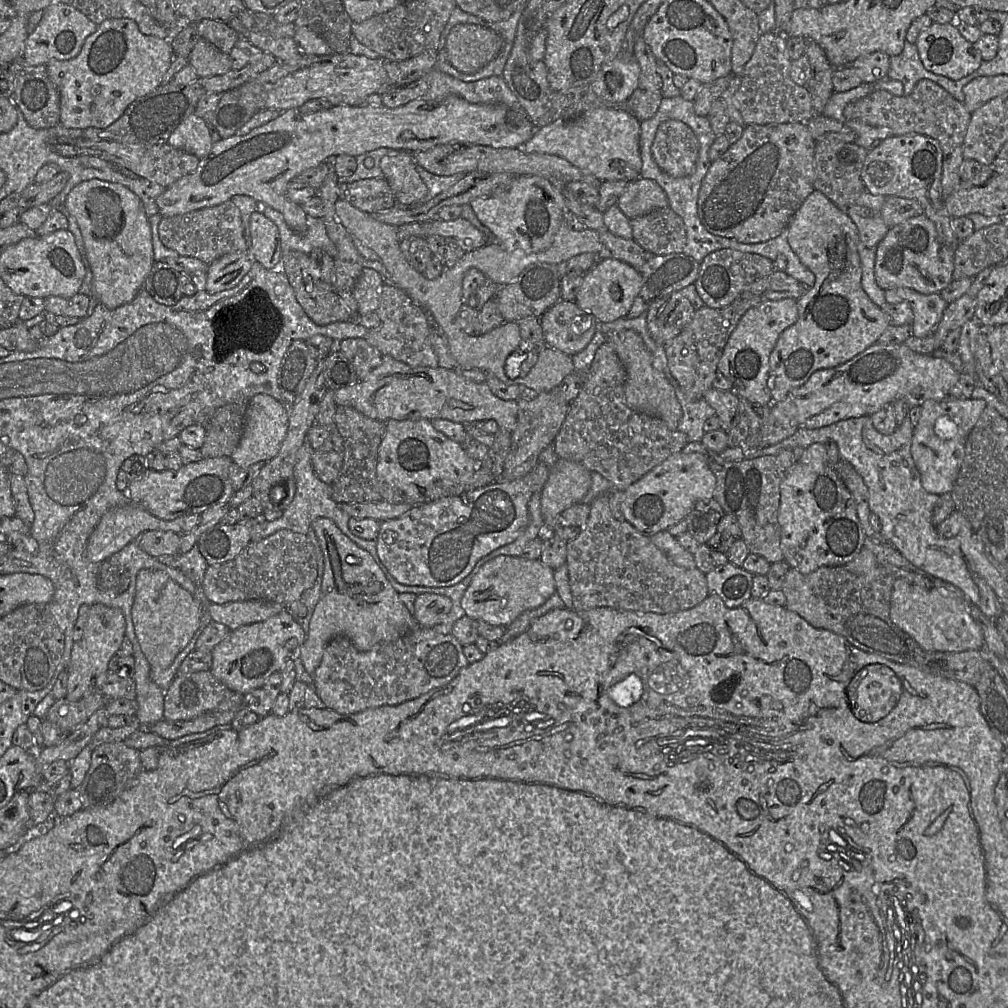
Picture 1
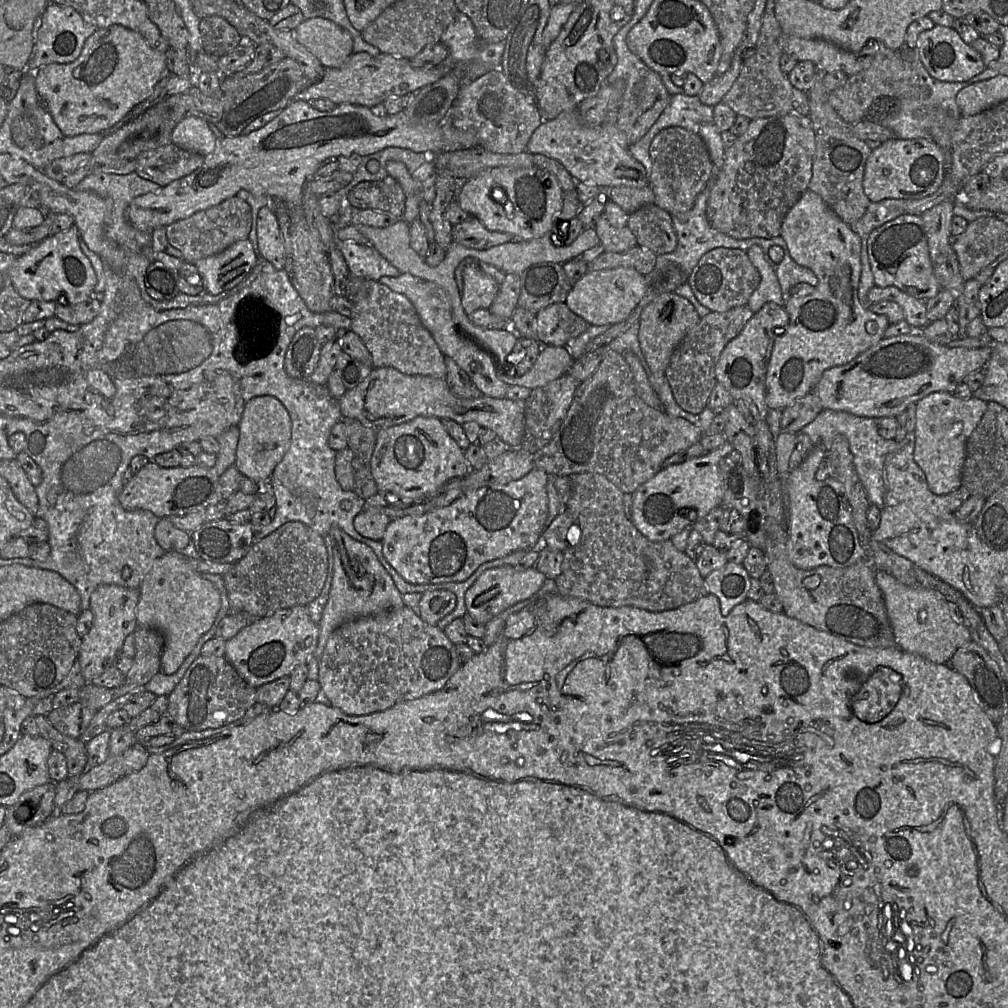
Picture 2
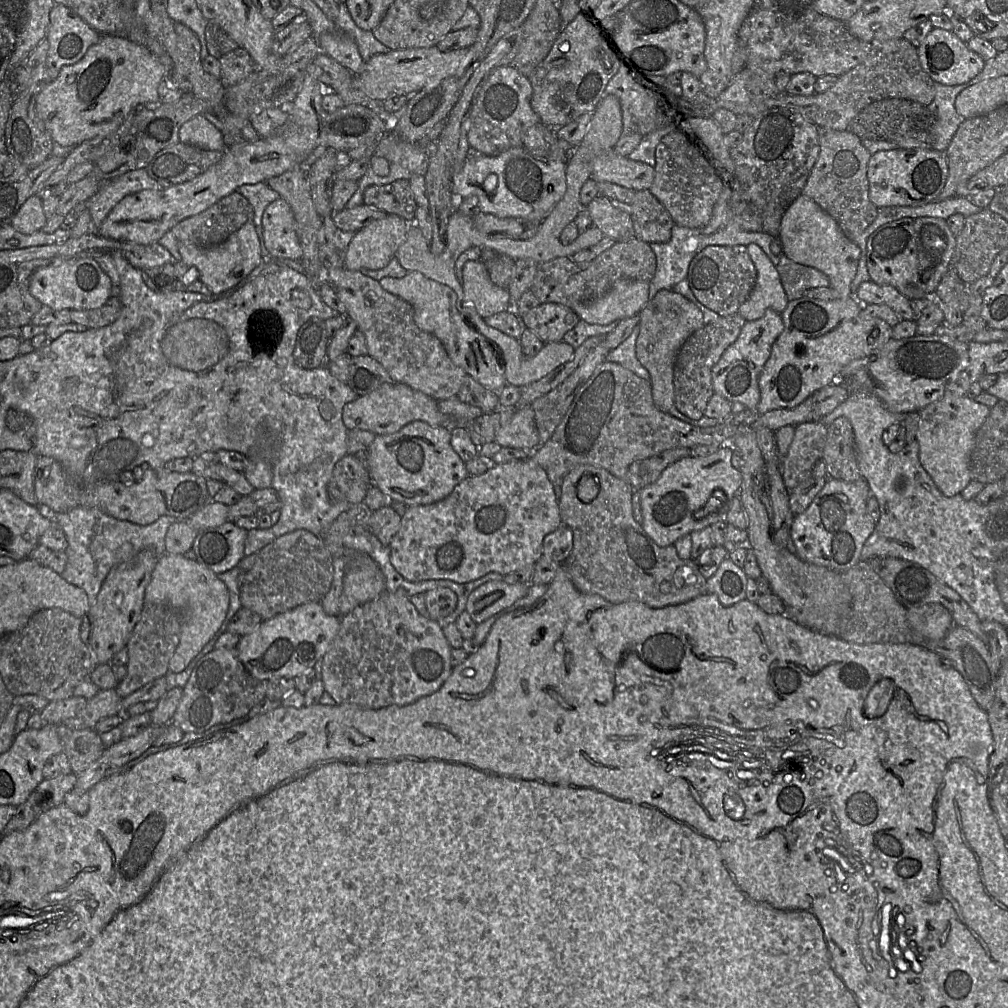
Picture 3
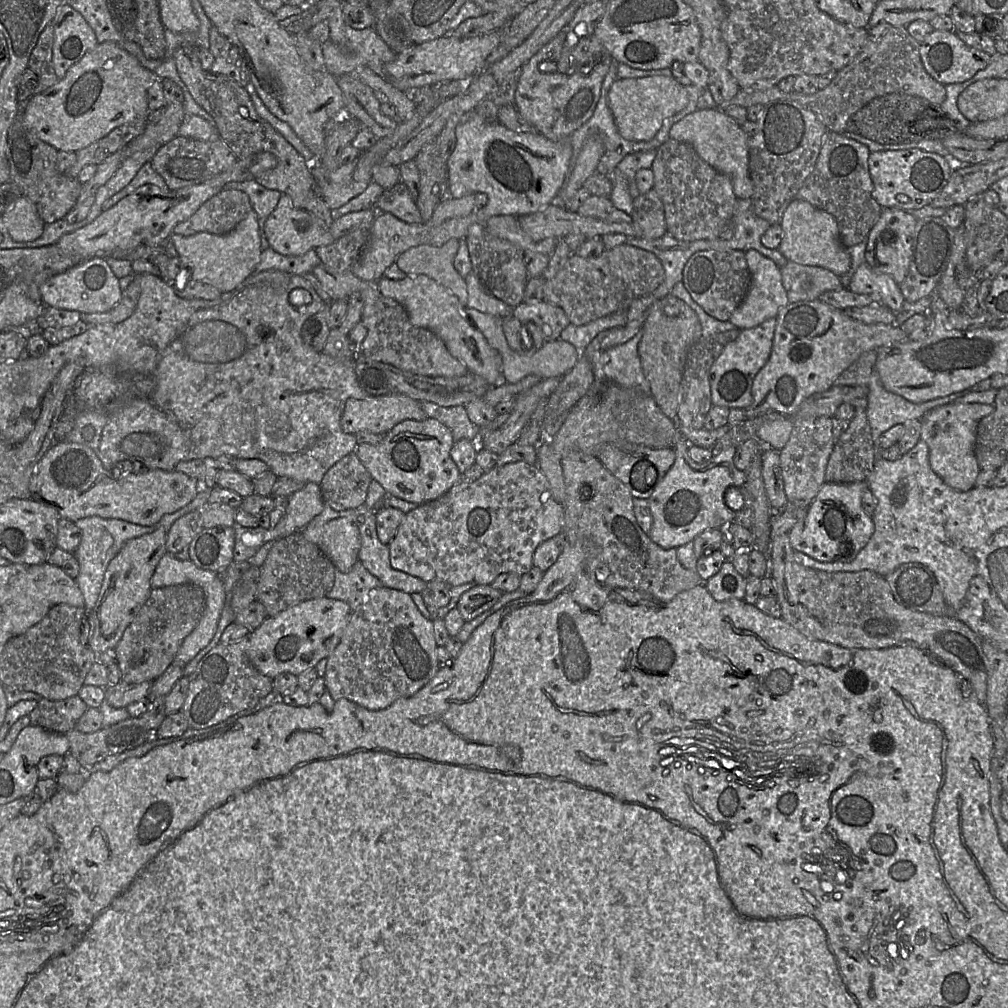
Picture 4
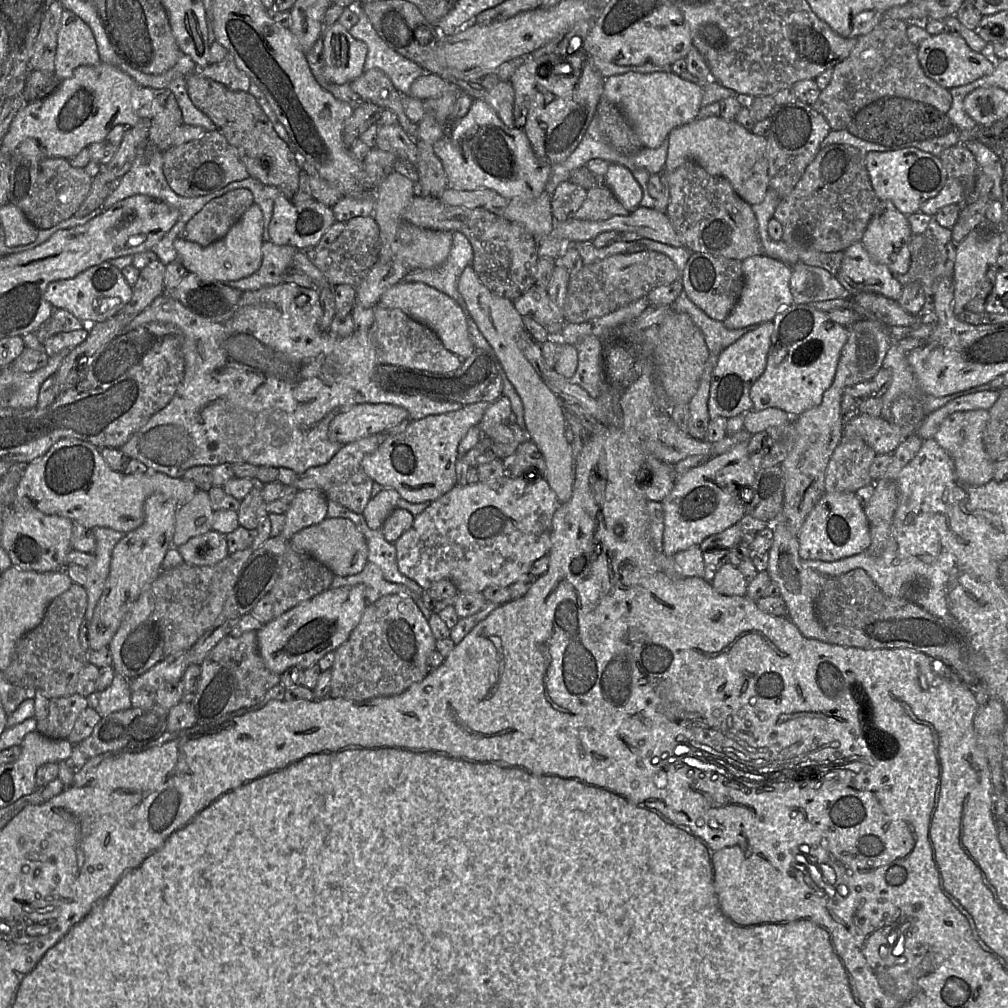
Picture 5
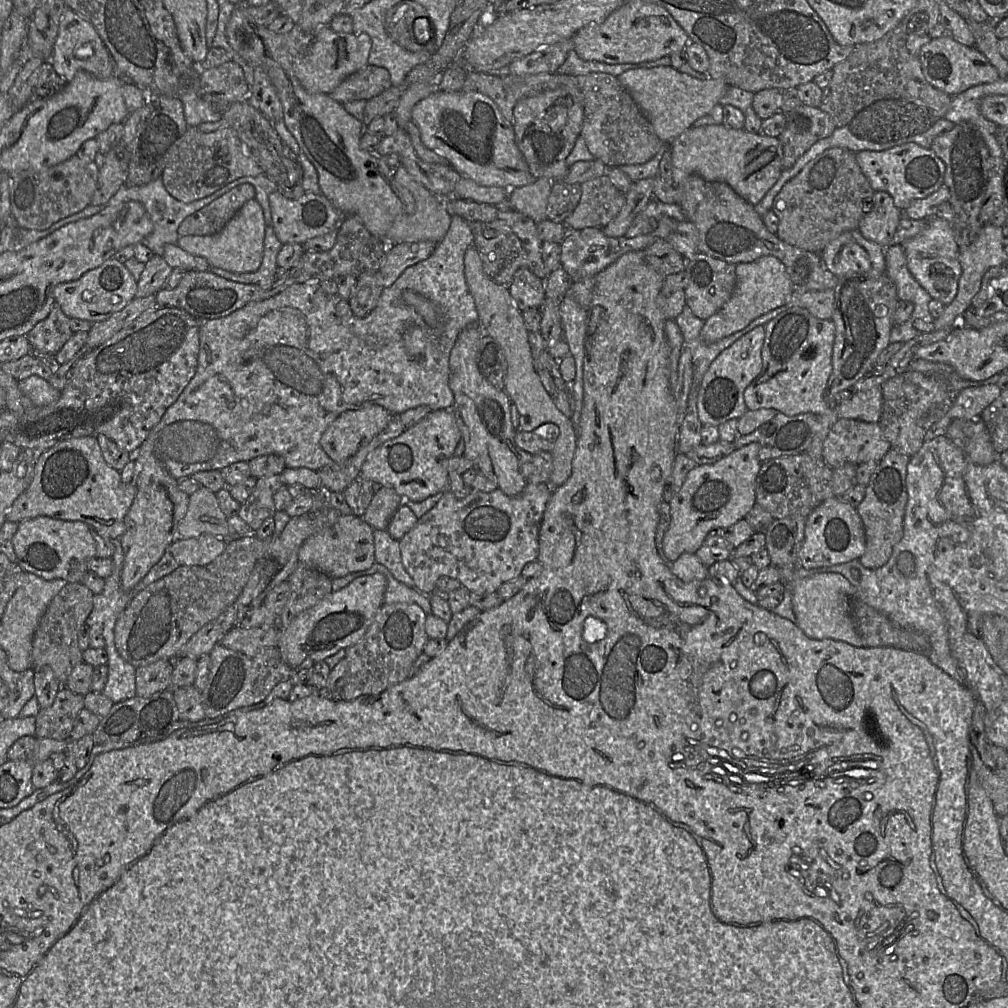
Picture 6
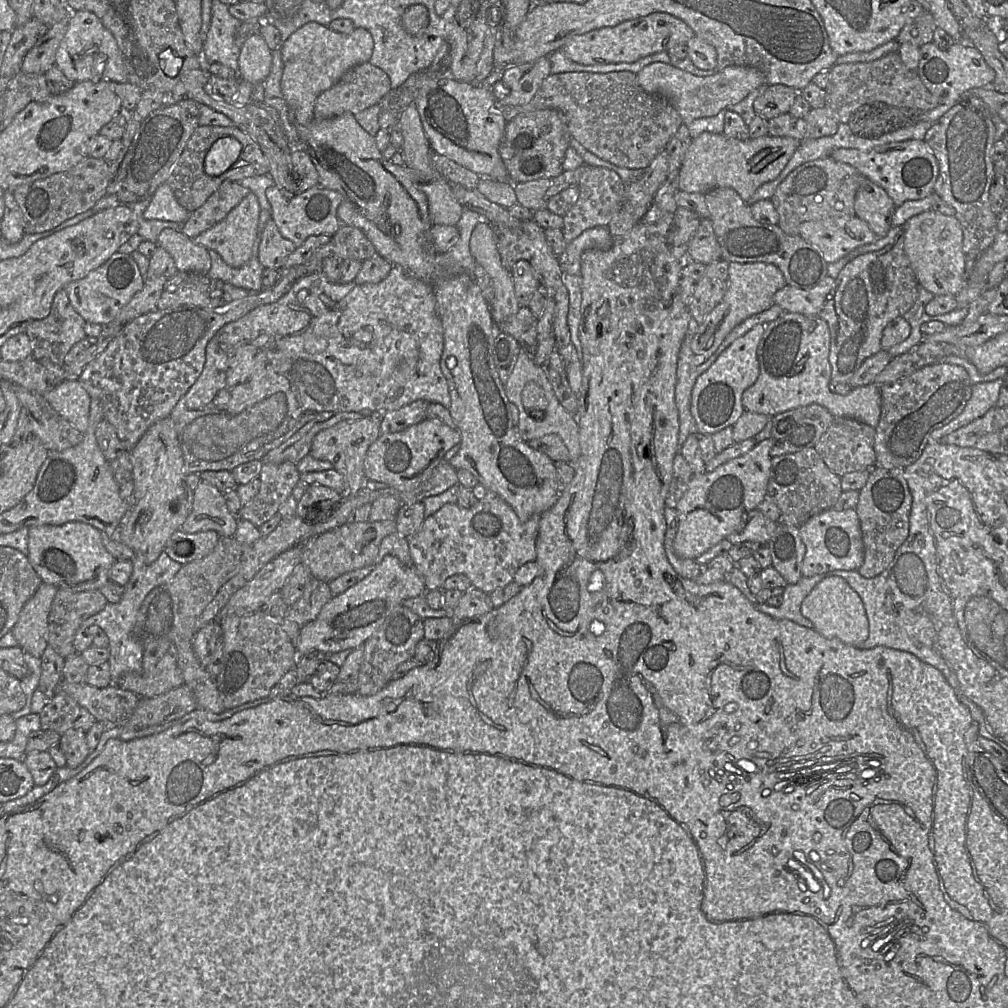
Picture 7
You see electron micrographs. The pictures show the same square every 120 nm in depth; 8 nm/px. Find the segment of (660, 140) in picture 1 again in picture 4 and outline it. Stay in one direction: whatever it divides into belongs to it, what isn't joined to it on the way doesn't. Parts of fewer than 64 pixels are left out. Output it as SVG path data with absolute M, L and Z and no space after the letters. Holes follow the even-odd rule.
M669 139L657 150L651 170L654 174L653 190L661 199L667 226L667 234L679 241L714 240L731 221L737 197L734 194L731 179L716 171L702 160L694 148L687 143Z

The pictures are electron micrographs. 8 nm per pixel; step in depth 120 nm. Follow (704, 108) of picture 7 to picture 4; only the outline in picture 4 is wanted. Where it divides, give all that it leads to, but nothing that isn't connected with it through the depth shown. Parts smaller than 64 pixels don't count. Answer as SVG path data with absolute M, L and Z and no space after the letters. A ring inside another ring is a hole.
M673 76L617 79L608 93L608 104L621 136L629 141L649 141L665 119L682 111L688 104L685 86Z

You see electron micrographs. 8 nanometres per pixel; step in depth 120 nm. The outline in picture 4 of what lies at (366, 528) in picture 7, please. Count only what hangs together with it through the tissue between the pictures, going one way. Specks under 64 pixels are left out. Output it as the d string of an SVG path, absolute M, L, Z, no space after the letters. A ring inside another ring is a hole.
M336 518L324 524L308 524L300 532L317 545L342 573L351 571L358 561L361 538L357 526L347 518Z

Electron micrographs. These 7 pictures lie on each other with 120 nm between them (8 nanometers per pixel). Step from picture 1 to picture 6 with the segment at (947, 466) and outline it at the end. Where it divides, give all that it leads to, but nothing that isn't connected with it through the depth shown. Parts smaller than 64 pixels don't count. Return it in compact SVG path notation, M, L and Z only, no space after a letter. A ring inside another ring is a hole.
M981 415L974 419L953 420L945 436L976 465L985 466L999 460L999 454L993 448L989 429Z

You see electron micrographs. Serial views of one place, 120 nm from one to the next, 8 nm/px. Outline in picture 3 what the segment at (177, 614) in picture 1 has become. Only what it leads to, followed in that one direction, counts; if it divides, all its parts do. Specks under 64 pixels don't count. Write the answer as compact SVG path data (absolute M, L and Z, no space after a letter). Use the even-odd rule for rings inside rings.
M164 553L145 589L144 603L166 603L182 613L179 644L169 661L169 672L183 671L221 627L229 607L226 585L210 569L182 554Z

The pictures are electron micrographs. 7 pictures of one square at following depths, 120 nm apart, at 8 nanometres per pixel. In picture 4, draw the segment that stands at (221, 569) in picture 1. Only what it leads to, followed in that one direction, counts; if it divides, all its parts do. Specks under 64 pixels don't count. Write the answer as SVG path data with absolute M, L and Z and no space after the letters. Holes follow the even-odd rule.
M295 532L275 541L260 566L256 601L262 603L268 617L273 617L289 607L315 598L325 597L335 581L335 566L314 543Z

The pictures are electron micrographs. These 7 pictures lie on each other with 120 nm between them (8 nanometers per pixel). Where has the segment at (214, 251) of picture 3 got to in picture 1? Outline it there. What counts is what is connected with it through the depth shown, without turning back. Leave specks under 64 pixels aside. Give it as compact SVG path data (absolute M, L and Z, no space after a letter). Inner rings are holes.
M248 252L224 255L208 265L205 291L218 293L237 286L252 268Z

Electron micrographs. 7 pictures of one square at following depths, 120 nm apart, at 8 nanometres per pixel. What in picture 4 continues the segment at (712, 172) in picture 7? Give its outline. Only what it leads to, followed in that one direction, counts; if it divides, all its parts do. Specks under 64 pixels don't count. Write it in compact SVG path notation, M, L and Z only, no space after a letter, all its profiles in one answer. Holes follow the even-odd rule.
M718 108L697 109L675 123L669 134L671 139L690 144L702 160L716 171L728 176L737 198L751 199L754 189L749 175L750 136L724 111Z

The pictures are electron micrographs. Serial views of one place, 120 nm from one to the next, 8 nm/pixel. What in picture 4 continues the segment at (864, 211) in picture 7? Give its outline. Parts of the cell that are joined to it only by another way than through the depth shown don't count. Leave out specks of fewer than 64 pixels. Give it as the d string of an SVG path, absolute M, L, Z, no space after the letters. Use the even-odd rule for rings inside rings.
M883 208L883 211L867 236L865 262L878 273L890 275L897 284L905 279L911 262L916 218L906 211Z

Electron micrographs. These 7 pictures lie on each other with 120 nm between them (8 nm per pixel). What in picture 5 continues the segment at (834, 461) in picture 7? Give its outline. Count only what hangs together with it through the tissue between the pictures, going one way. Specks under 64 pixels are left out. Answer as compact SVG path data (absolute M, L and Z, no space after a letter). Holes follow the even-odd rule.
M860 414L843 426L843 439L855 437L861 438L878 455L893 453L908 436L882 417Z

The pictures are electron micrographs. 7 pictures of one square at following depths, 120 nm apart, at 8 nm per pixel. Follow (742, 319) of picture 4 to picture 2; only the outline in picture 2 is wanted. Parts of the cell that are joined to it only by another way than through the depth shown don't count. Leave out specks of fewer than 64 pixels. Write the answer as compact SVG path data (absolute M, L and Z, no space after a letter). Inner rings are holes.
M758 245L751 246L747 254L761 276L760 284L752 293L747 306L753 313L758 312L764 304L769 302L785 307L787 296L783 294L775 268L766 261L761 247Z

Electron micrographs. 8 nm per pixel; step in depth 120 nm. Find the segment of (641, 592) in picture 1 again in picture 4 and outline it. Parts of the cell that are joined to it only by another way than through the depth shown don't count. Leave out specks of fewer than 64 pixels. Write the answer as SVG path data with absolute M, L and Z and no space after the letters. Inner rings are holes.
M570 450L562 456L561 464L566 488L563 501L563 532L569 543L583 540L583 548L587 556L585 570L593 581L608 589L644 592L660 602L668 602L683 591L705 584L696 570L683 567L677 558L676 548L663 549L641 529L634 514L634 497L630 490L596 456L585 454L580 450ZM584 484L589 484L593 488L593 496L589 500L582 500L580 496L580 489Z

